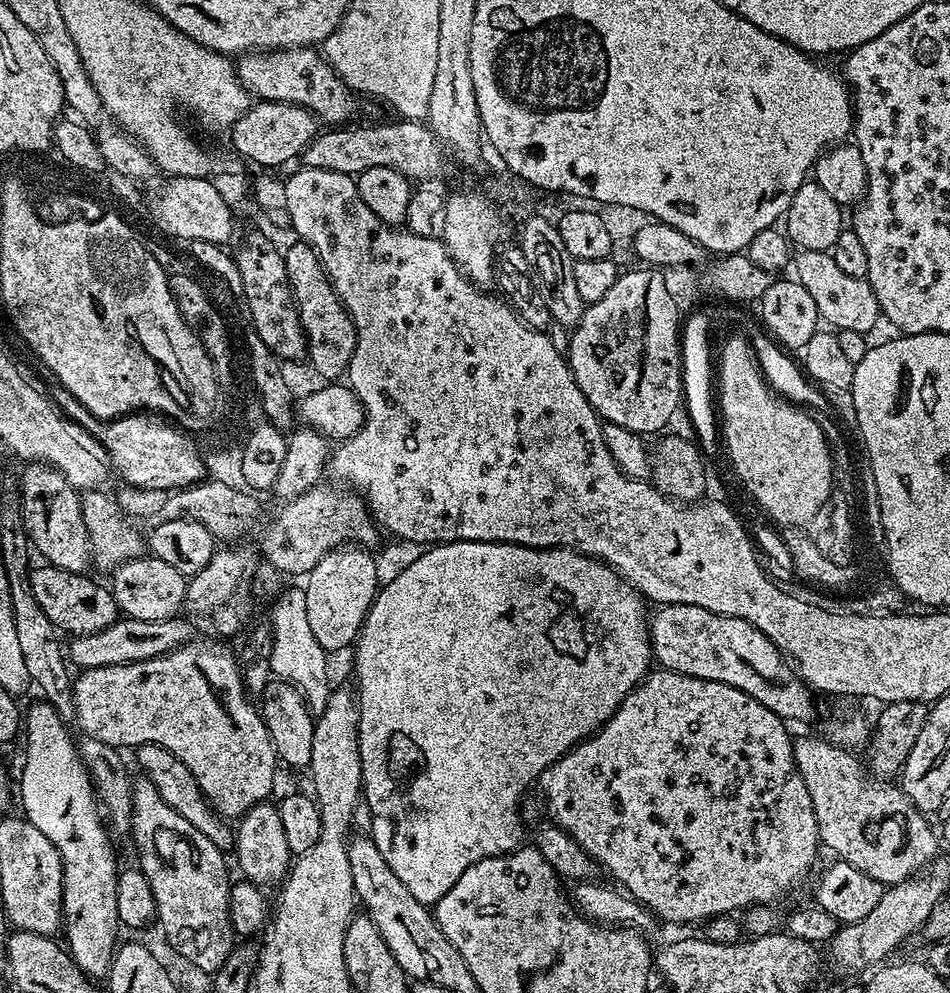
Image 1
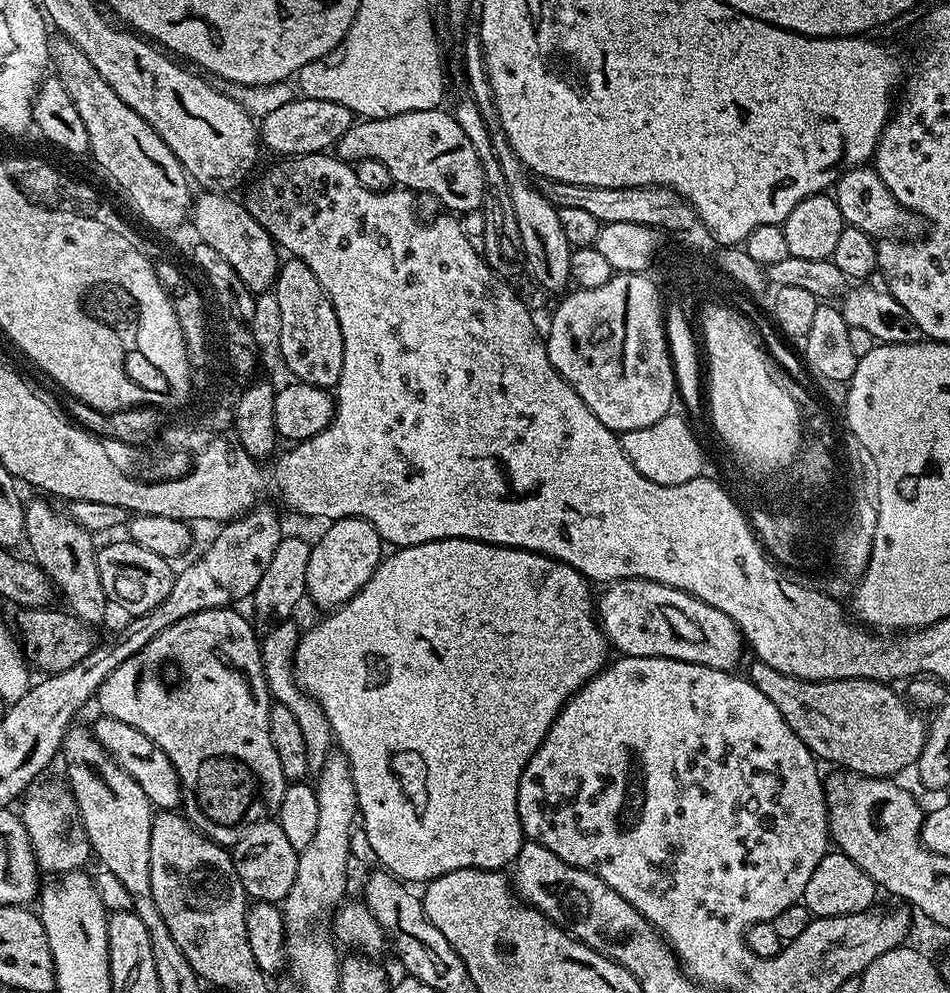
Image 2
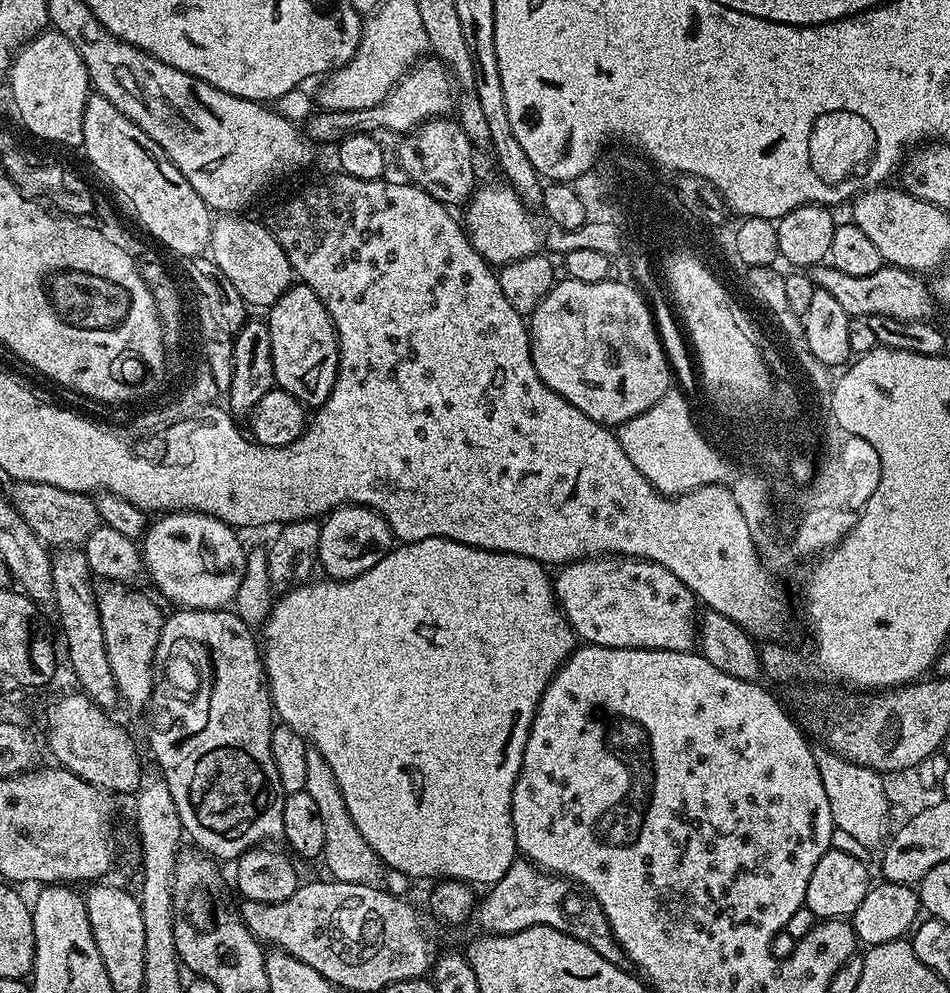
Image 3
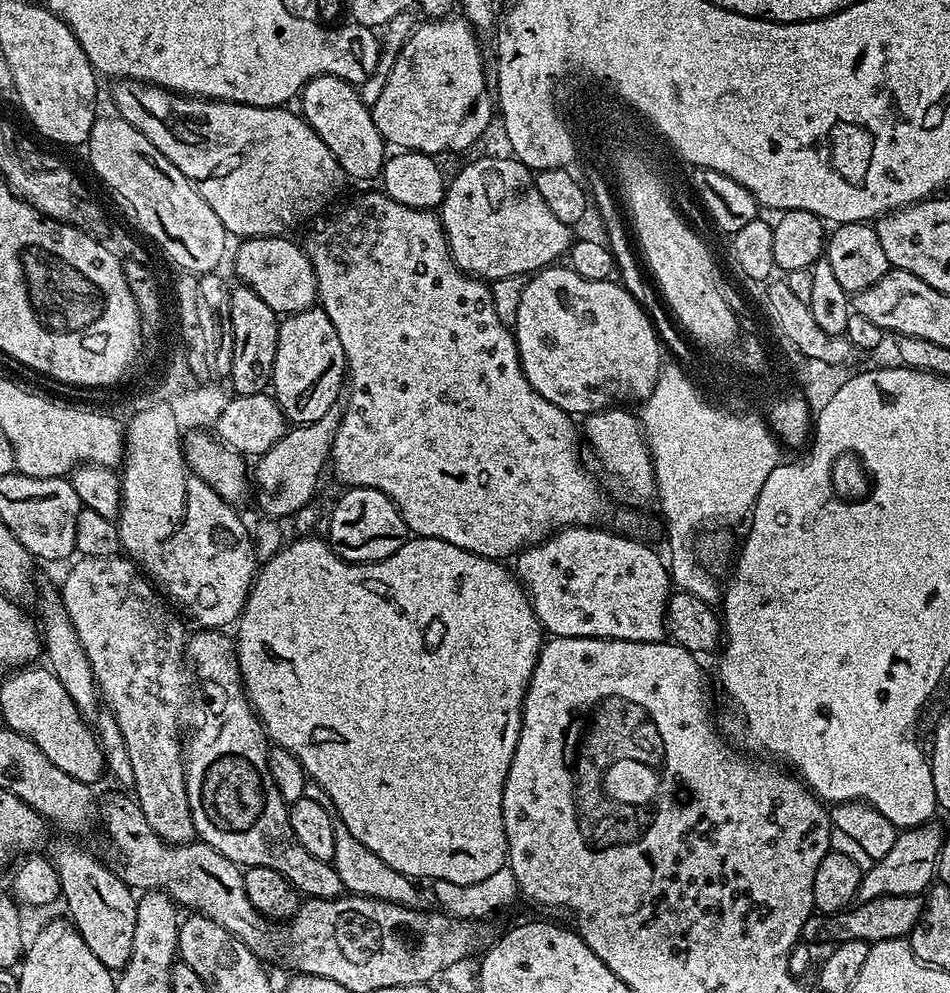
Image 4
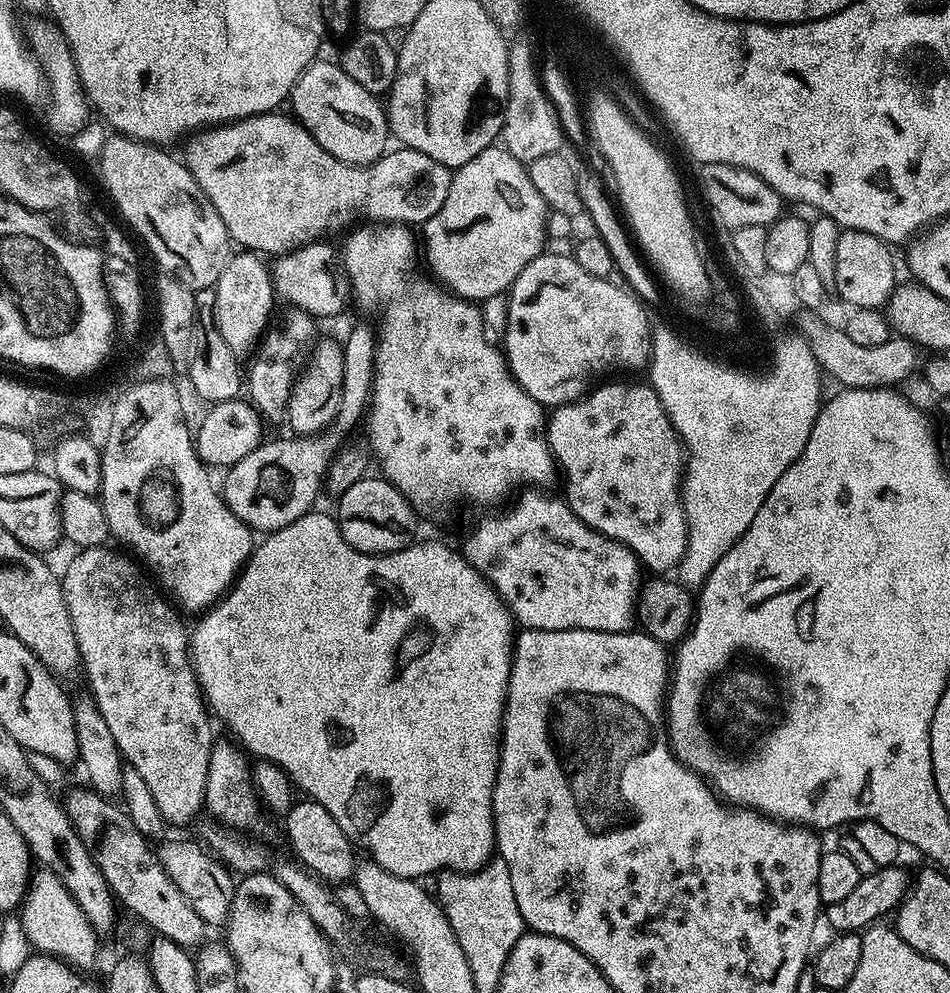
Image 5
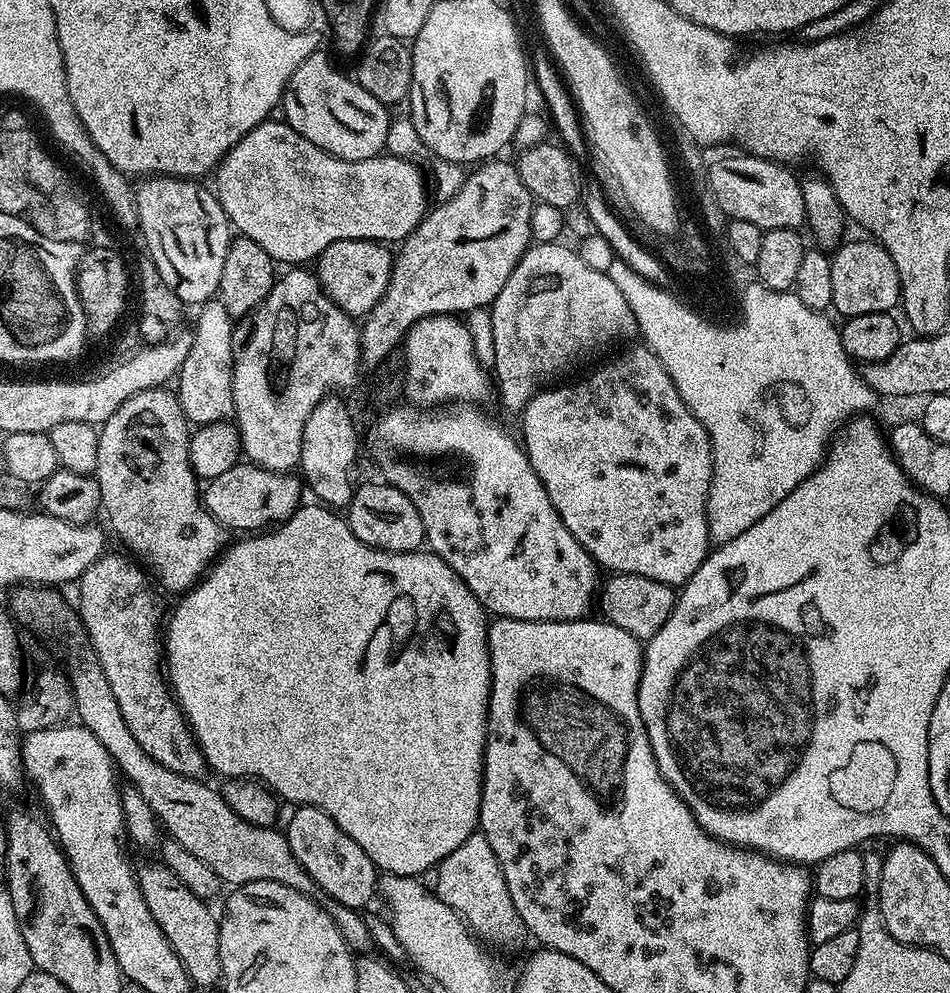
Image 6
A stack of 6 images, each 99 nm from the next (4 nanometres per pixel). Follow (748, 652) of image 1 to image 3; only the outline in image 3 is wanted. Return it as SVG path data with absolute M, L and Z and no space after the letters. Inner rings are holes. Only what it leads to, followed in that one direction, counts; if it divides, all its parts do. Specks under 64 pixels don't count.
M598 556L575 560L573 564L563 565L557 572L560 573L555 573L554 576L556 599L568 620L569 626L572 627L573 632L584 644L597 644L607 648L649 648L650 650L670 650L671 652L693 651L698 640L698 601L681 580L674 578L674 574L670 574L670 570L666 570L666 566L658 566L649 560L633 560L619 556Z

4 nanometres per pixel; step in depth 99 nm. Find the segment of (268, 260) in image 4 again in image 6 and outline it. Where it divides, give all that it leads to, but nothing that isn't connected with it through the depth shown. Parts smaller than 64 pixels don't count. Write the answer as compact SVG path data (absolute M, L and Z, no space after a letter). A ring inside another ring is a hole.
M343 240L330 242L326 250L316 257L314 271L320 279L320 287L347 316L363 318L386 294L386 286L392 277L394 252L387 243L379 240Z

